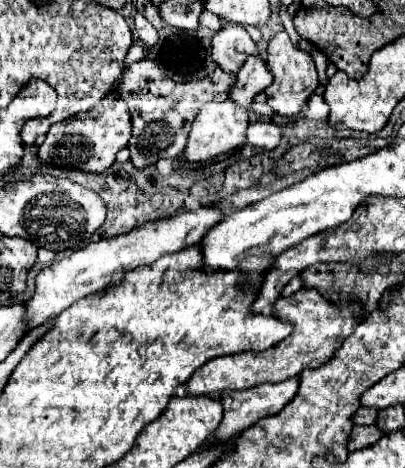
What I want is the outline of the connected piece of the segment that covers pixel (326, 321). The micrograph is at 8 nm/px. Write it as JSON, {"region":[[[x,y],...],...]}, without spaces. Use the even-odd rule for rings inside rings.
{"region":[[[303,288],[289,298],[279,298],[273,304],[273,312],[275,316],[279,316],[279,320],[295,324],[291,336],[275,344],[271,350],[239,352],[209,360],[187,382],[189,394],[201,396],[201,394],[219,394],[223,390],[247,390],[265,382],[289,380],[293,376],[299,376],[305,368],[319,368],[335,356],[335,352],[343,346],[347,336],[355,332],[355,328],[359,326],[359,322],[363,322],[365,316],[363,306],[359,302],[353,300],[347,308],[341,308],[323,294],[319,294],[319,290],[315,288]]]}

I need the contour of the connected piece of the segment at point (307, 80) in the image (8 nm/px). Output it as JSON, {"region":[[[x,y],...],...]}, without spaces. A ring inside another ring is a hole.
{"region":[[[285,31],[279,32],[269,40],[269,50],[267,50],[267,68],[273,74],[273,82],[269,88],[265,88],[267,94],[267,104],[275,110],[279,116],[299,116],[299,110],[303,102],[317,90],[319,80],[317,80],[317,70],[315,62],[309,52],[297,48],[291,42]]]}

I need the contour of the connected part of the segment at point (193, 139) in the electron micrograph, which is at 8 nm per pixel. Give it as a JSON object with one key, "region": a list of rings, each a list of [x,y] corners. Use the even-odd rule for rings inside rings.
{"region":[[[225,100],[225,102],[211,102],[201,108],[193,122],[193,130],[189,134],[187,148],[183,150],[183,160],[187,162],[207,162],[213,156],[225,154],[233,148],[239,148],[245,144],[245,132],[249,126],[249,112],[235,100]]]}

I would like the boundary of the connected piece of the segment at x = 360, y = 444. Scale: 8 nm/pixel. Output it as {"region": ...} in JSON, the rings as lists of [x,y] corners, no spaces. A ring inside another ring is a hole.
{"region":[[[355,425],[355,432],[351,432],[351,440],[347,442],[347,450],[353,452],[353,450],[363,450],[377,442],[381,436],[386,433],[383,430],[379,430],[379,426],[372,425]]]}

